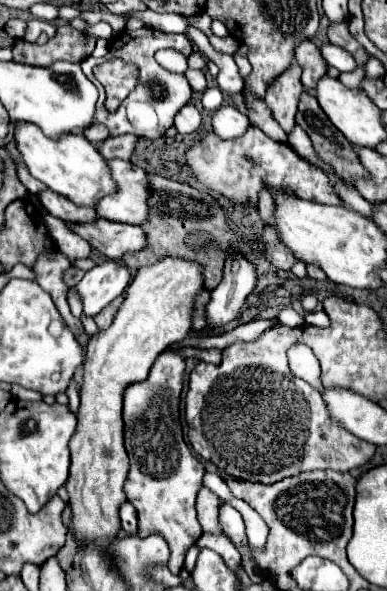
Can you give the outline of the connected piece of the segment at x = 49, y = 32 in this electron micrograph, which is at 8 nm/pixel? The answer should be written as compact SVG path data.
M31 19L27 22L26 36L23 39L27 42L34 43L38 36L46 34L48 38L52 38L56 34L56 27L49 22L38 19Z

